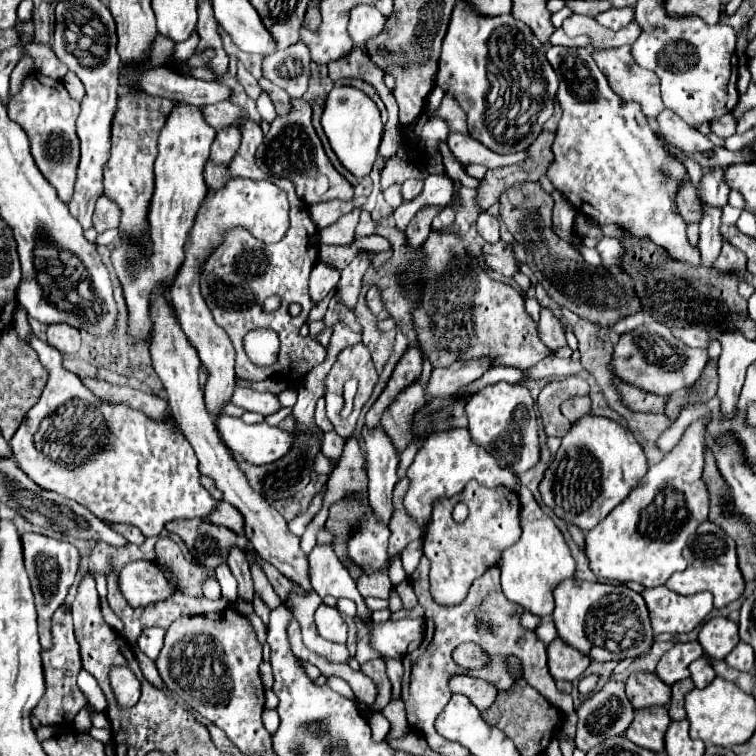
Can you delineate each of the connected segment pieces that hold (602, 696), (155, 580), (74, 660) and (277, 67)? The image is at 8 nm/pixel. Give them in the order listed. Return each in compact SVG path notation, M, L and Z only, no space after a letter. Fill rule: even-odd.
M606 681L606 685L590 695L578 709L578 731L576 731L576 747L582 751L590 751L594 745L602 743L608 737L622 735L628 725L634 719L634 707L630 705L626 693L624 693L624 683L620 681Z
M134 561L128 563L118 577L118 589L128 601L130 607L144 607L156 601L168 599L174 591L170 591L170 583L152 561Z
M60 607L52 617L51 631L54 635L54 647L50 651L42 653L44 661L44 675L46 675L46 695L34 709L34 717L42 725L68 725L74 721L76 713L88 703L86 695L76 685L76 675L82 669L80 667L80 653L78 643L74 637L74 626L71 615L67 615L69 608Z
M304 43L290 45L286 51L276 51L262 61L264 77L286 89L290 97L300 99L308 89L310 51Z

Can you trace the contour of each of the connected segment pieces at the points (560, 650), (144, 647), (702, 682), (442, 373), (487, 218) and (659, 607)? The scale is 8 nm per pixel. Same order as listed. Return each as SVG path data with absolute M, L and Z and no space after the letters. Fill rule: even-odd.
M554 639L548 645L548 667L554 679L576 681L590 665L590 657L582 655L578 649L566 645L562 639Z
M146 627L138 639L138 647L142 653L146 653L152 661L156 661L160 649L162 649L162 643L164 643L164 635L166 635L166 629L162 627Z
M696 659L692 665L690 665L690 673L692 673L692 681L696 683L698 689L704 689L706 685L710 685L710 681L716 677L714 669L706 663L706 659Z
M476 359L476 361L458 361L450 367L432 369L432 375L426 385L426 393L430 397L446 397L456 393L458 389L466 387L468 383L476 381L484 371L490 369L490 359Z
M482 211L478 215L478 233L484 237L484 241L488 243L496 243L500 239L498 233L498 219L486 211Z
M666 587L644 589L650 619L654 623L654 633L690 633L696 629L712 611L712 595L676 595Z

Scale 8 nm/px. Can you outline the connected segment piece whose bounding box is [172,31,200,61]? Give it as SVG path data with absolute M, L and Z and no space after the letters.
M194 31L186 41L176 43L176 47L174 47L174 55L172 55L172 61L186 61L186 59L190 59L190 57L194 55L198 43L200 43L200 37L198 37L198 33Z

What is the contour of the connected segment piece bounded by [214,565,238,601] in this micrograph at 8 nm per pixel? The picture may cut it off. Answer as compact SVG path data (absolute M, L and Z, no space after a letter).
M220 565L214 573L216 573L216 579L218 579L220 587L222 587L222 593L224 593L230 601L234 601L238 591L236 591L236 579L234 579L230 567L228 567L228 565Z

